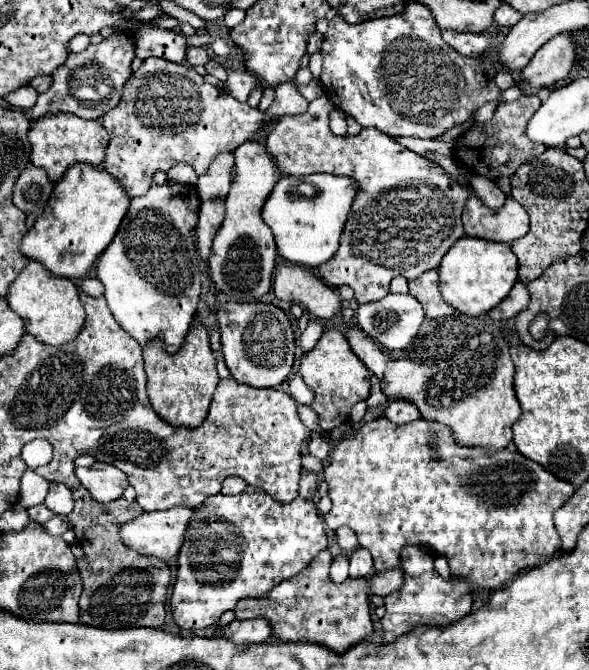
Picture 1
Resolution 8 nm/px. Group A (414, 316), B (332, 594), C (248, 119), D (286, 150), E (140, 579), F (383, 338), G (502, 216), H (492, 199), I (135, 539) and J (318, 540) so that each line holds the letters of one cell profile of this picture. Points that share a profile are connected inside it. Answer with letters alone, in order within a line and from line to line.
A F
B
C
D
E
G
H
I
J

